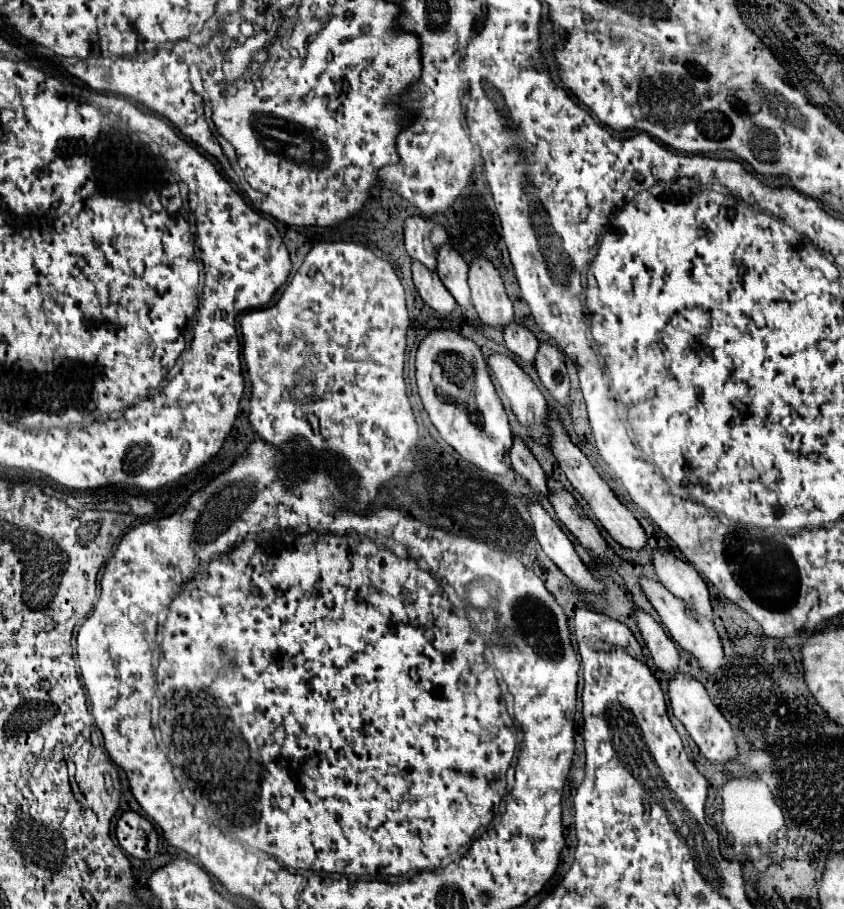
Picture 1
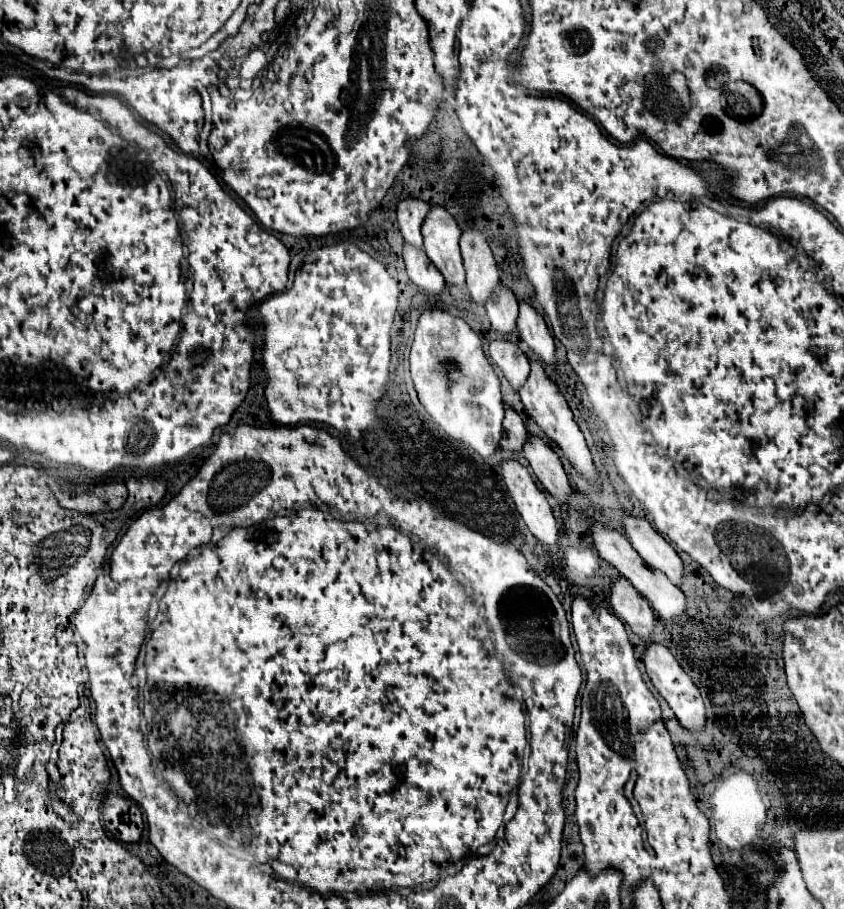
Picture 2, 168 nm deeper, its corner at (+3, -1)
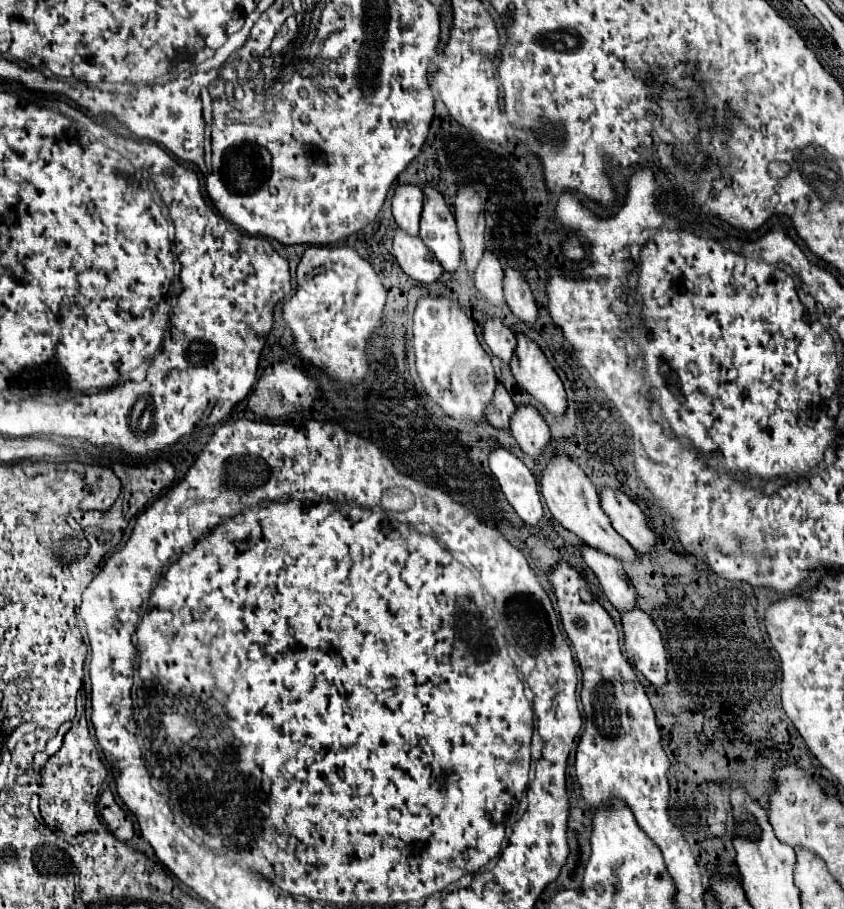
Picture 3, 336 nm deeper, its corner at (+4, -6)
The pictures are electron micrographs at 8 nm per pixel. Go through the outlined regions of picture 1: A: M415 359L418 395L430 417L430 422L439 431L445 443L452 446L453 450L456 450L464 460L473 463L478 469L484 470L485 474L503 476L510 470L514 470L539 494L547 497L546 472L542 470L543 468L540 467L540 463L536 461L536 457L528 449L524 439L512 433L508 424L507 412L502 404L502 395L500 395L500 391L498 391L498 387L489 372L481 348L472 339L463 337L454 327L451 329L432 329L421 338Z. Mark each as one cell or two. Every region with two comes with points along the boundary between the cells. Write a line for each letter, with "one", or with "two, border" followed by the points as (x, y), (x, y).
A: two, border (513, 434), (507, 452), (511, 469)

